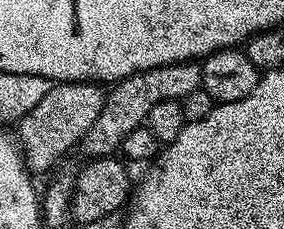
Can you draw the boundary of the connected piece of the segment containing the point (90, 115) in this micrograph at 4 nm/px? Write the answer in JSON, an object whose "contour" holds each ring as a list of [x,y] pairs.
{"contour":[[[55,83],[50,86],[36,109],[32,109],[32,113],[28,113],[16,123],[16,138],[24,148],[26,165],[31,172],[49,172],[57,159],[64,158],[73,147],[75,150],[88,133],[88,129],[96,125],[96,117],[100,117],[106,97],[107,92],[96,83]]]}

